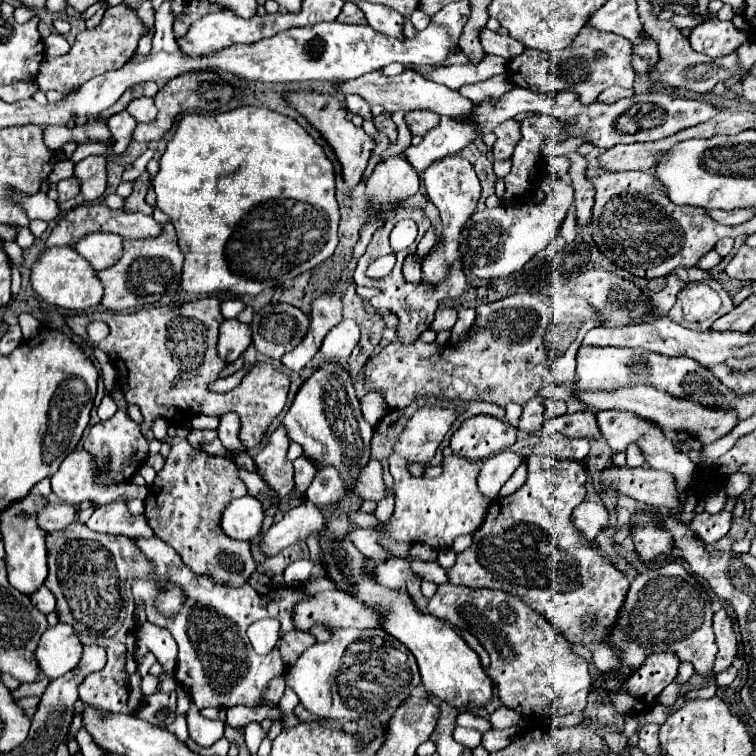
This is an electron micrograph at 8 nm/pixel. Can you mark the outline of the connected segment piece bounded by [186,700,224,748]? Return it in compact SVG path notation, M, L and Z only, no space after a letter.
M190 700L186 718L188 718L188 736L202 748L210 748L214 742L218 742L224 736L224 724L220 720L204 718L193 700Z

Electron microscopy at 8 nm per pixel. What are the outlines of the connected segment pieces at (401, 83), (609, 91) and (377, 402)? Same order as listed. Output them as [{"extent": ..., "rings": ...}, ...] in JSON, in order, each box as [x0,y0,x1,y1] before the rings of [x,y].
[{"extent":[340,70,474,122],"rings":[[[404,70],[400,76],[388,78],[382,72],[370,72],[366,76],[360,76],[356,80],[348,80],[344,84],[340,84],[340,92],[342,94],[358,94],[362,96],[370,106],[380,104],[384,110],[388,112],[412,112],[412,110],[428,110],[434,112],[438,116],[446,116],[446,118],[454,118],[454,120],[462,120],[468,122],[474,110],[474,102],[460,96],[460,92],[450,90],[442,84],[436,84],[432,80],[426,80],[424,76],[412,72],[412,70]]]},{"extent":[597,86,634,104],"rings":[[[612,86],[604,90],[597,98],[597,101],[612,104],[622,98],[630,98],[634,95],[633,89],[625,89],[619,86]]]},{"extent":[362,394,386,426],"rings":[[[366,394],[362,398],[362,416],[368,424],[376,426],[384,414],[386,414],[386,404],[384,404],[384,400],[380,400],[380,396]]]}]

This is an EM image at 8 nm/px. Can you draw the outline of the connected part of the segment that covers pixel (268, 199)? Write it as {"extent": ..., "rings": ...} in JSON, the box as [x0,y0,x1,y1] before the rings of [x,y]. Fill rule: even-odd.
{"extent":[152,106,338,296],"rings":[[[240,106],[216,116],[206,116],[206,114],[186,114],[178,122],[178,128],[172,136],[172,140],[166,146],[166,152],[160,158],[160,170],[152,178],[152,188],[158,198],[158,208],[170,216],[176,236],[178,236],[178,246],[184,254],[184,266],[182,266],[182,276],[180,276],[180,288],[184,292],[192,294],[218,294],[218,292],[230,292],[232,296],[244,296],[244,294],[260,294],[262,290],[274,288],[282,280],[292,280],[298,274],[316,268],[324,260],[328,260],[336,246],[338,246],[338,202],[334,198],[334,170],[332,162],[326,158],[322,146],[316,144],[316,140],[292,118],[276,114],[266,108],[256,108],[256,106]]]}

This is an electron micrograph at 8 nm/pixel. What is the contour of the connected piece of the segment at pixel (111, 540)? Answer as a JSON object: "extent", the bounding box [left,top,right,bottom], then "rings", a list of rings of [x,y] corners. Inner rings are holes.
{"extent":[44,520,154,714],"rings":[[[78,520],[60,532],[50,532],[46,548],[50,572],[44,584],[56,596],[56,614],[60,622],[72,624],[82,644],[98,644],[108,652],[108,662],[102,672],[86,676],[80,684],[80,699],[94,708],[136,714],[144,696],[140,692],[140,674],[134,658],[136,618],[130,582],[146,574],[154,578],[153,564],[144,558],[128,536],[92,532]]]}

